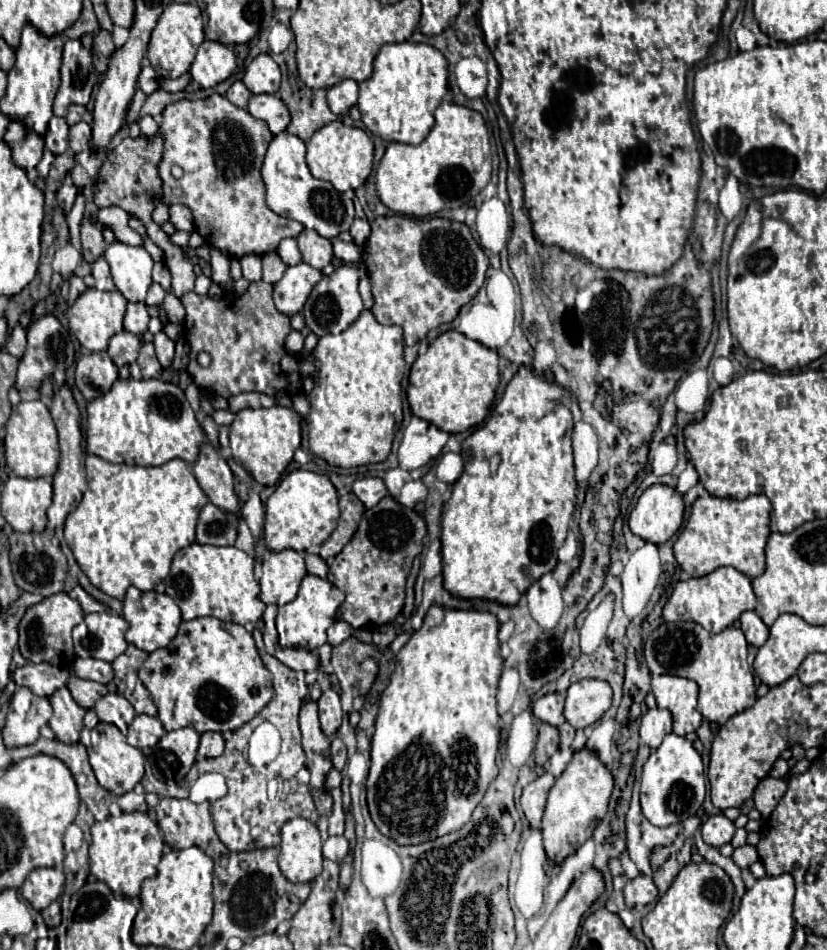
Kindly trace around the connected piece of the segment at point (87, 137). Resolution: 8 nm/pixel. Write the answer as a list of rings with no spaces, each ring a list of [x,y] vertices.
[[[78,122],[74,126],[70,126],[70,150],[74,152],[82,152],[90,148],[90,140],[92,140],[92,128],[86,122]]]

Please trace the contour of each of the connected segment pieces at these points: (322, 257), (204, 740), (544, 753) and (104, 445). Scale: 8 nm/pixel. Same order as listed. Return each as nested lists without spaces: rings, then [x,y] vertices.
[[[302,230],[298,236],[298,248],[302,252],[302,260],[314,268],[324,268],[332,262],[332,242],[320,236],[316,230]]]
[[[204,732],[200,738],[198,758],[214,758],[224,752],[224,738],[218,732]]]
[[[542,722],[540,724],[540,734],[538,734],[538,744],[534,748],[534,760],[536,760],[536,764],[542,766],[558,750],[558,744],[560,744],[558,728],[552,726],[552,724]]]
[[[118,378],[106,394],[88,402],[86,422],[86,452],[116,464],[162,466],[174,458],[192,464],[204,440],[202,428],[184,390],[158,378]]]

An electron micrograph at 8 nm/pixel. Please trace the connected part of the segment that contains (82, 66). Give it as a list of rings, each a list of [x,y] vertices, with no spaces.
[[[66,40],[62,58],[62,82],[54,98],[54,114],[66,116],[70,104],[86,106],[98,82],[98,72],[92,66],[92,52],[80,40]]]

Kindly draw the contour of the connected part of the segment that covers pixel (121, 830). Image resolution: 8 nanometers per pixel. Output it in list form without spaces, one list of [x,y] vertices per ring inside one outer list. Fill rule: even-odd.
[[[122,812],[120,816],[110,816],[104,822],[94,822],[90,840],[90,870],[92,874],[110,886],[112,892],[136,898],[140,896],[140,886],[146,878],[156,874],[156,866],[162,858],[162,832],[158,824],[144,812]]]

